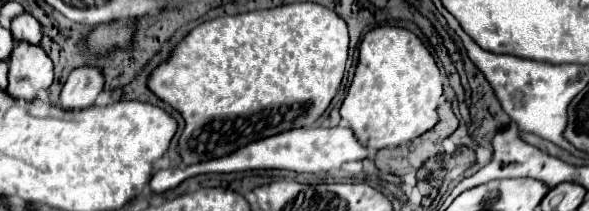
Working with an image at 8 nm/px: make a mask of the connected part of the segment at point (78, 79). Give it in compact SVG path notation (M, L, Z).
M91 67L75 69L69 75L67 83L63 85L59 107L65 111L87 109L95 105L95 99L101 93L101 89L103 89L103 75L97 69L91 69Z

